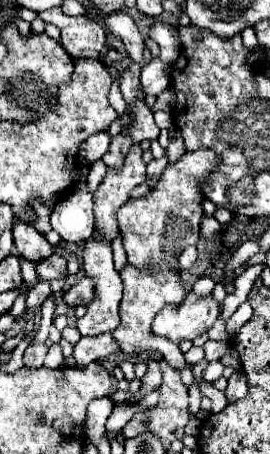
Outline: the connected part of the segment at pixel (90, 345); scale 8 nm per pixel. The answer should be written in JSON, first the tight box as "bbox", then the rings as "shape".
{"bbox":[73,333,119,367],"shape":[[[103,333],[103,335],[95,335],[95,337],[81,337],[79,343],[75,345],[73,351],[73,359],[77,361],[77,365],[85,367],[93,361],[101,361],[109,355],[117,355],[119,347],[115,343],[115,339],[111,337],[111,333]]]}

